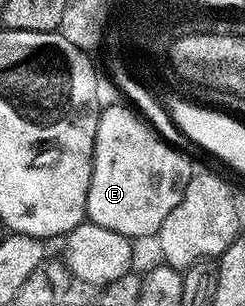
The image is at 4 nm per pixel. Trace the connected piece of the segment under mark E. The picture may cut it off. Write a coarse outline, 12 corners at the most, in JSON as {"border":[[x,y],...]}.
{"border":[[124,102],[102,107],[88,222],[156,236],[193,163]]}

